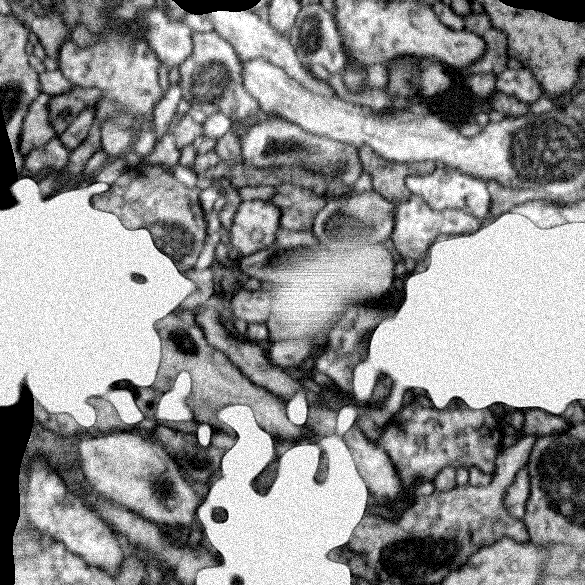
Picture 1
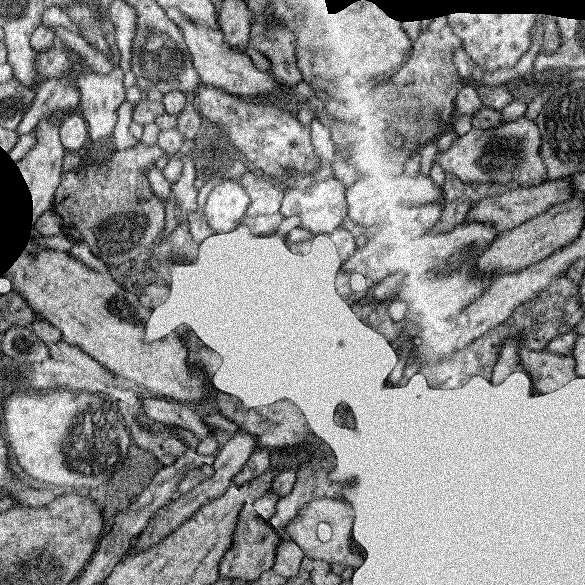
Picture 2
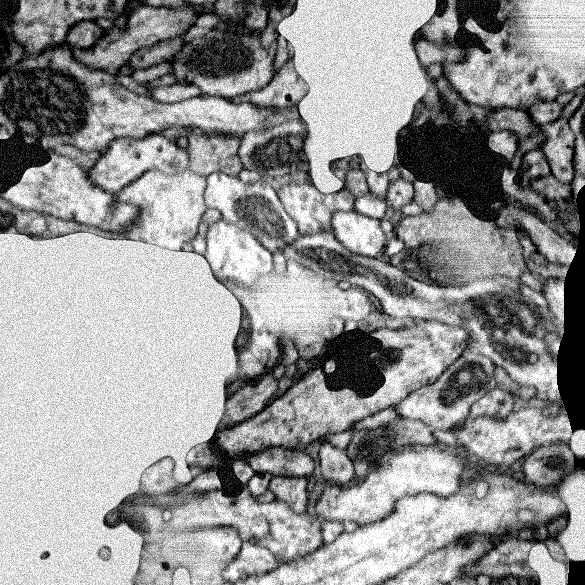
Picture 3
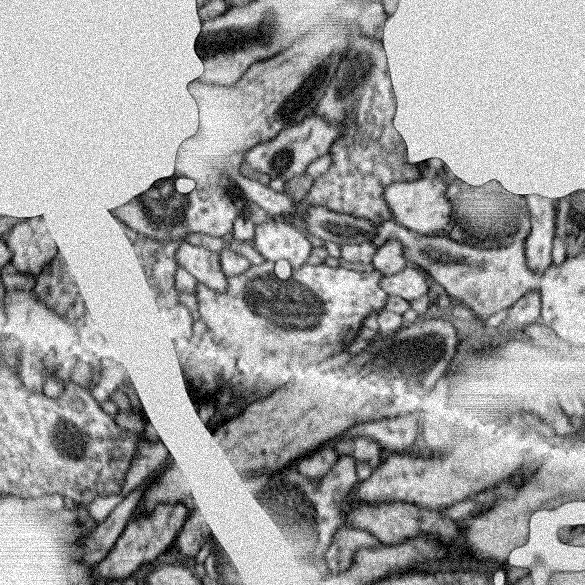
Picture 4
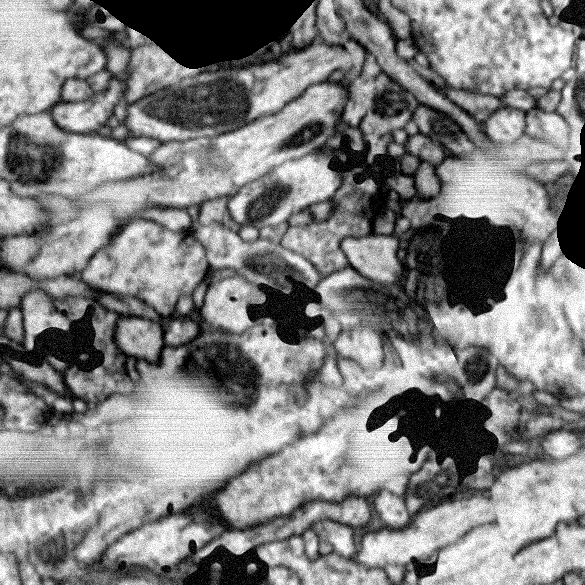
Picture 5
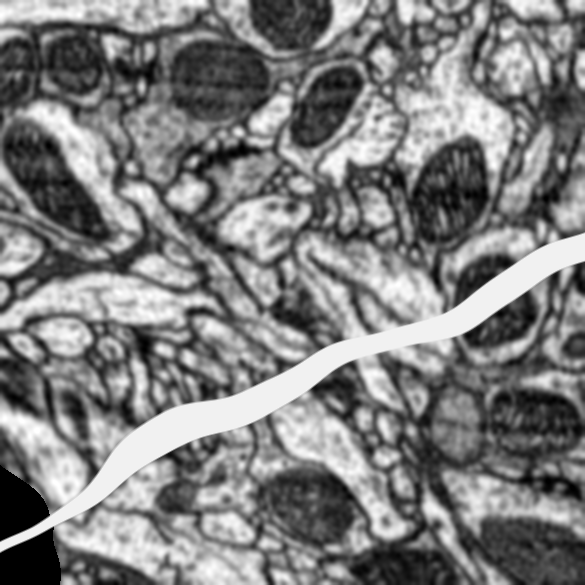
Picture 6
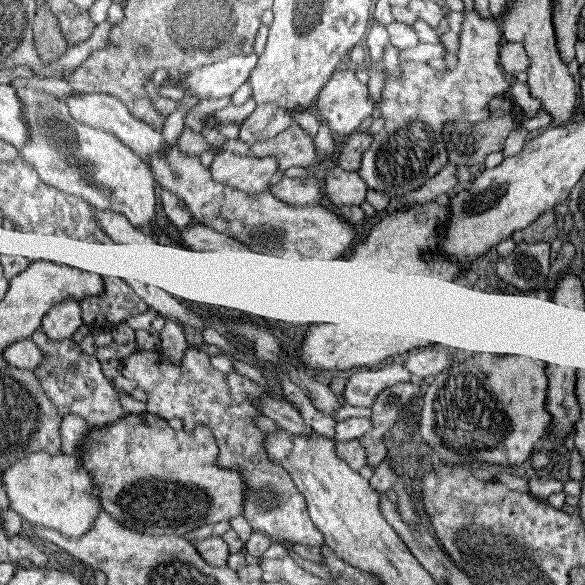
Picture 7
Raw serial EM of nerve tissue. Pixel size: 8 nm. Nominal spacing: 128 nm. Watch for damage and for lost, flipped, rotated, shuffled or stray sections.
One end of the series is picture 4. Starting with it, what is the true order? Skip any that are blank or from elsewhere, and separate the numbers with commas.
4, 5, 3, 1, 2, 7, 6

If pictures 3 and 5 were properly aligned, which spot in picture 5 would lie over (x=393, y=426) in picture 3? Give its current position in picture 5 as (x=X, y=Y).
(x=436, y=473)

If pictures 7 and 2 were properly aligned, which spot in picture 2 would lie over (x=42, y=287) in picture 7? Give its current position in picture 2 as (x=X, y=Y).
(x=539, y=370)

